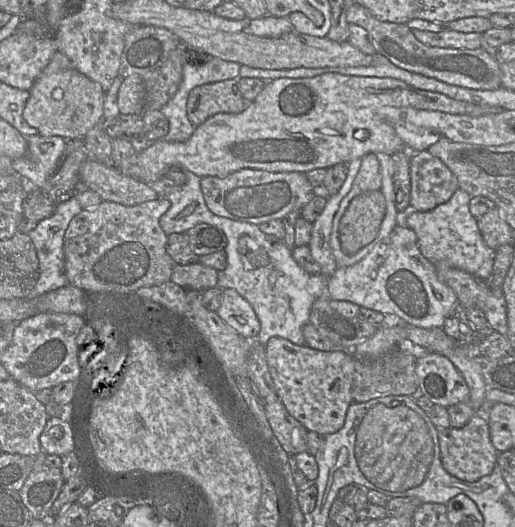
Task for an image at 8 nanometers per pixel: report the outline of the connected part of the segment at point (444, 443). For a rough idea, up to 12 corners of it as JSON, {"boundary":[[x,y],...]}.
{"boundary":[[485,415],[438,429],[442,465],[475,482],[494,470],[499,452]]}

